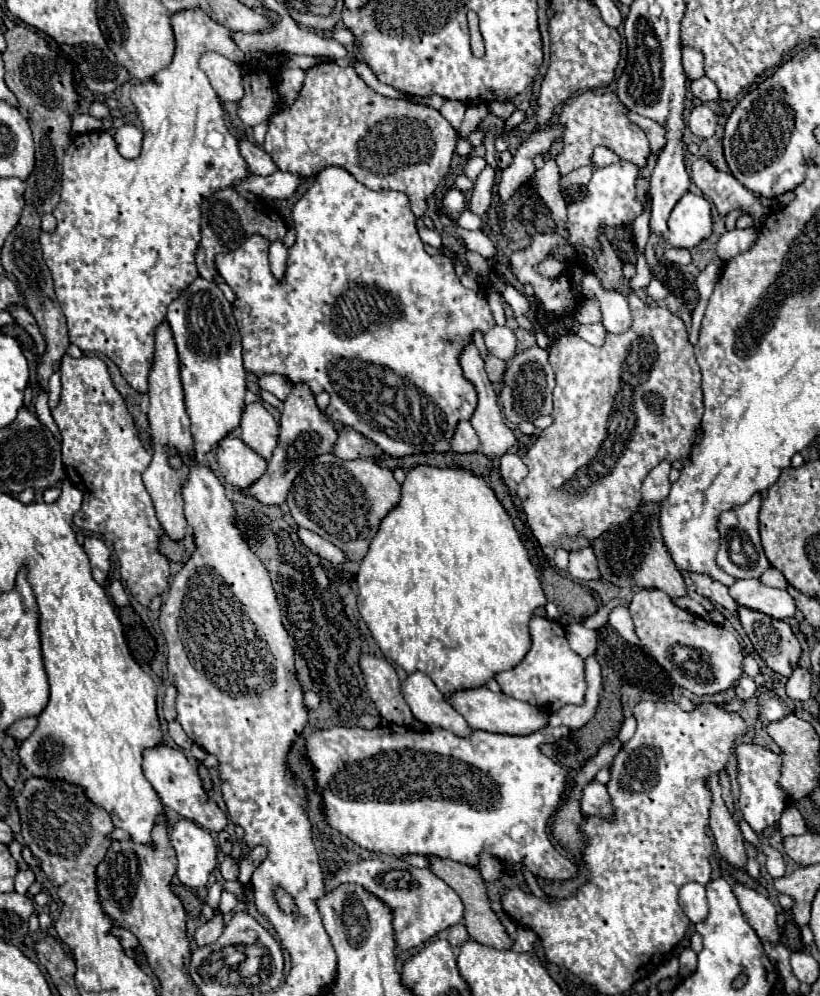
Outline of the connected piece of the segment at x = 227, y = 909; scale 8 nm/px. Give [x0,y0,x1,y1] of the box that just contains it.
[221,891,239,915]

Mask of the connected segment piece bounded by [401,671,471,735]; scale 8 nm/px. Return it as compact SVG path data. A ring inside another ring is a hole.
M421 671L411 673L401 683L401 695L409 703L415 719L425 725L435 725L441 729L449 729L453 733L469 735L467 721L445 701L443 693L435 687L435 683Z

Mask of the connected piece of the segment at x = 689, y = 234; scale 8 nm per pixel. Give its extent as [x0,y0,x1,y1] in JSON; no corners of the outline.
[667,193,713,249]

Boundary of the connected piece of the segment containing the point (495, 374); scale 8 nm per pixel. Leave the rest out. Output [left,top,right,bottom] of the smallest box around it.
[485,355,505,383]

